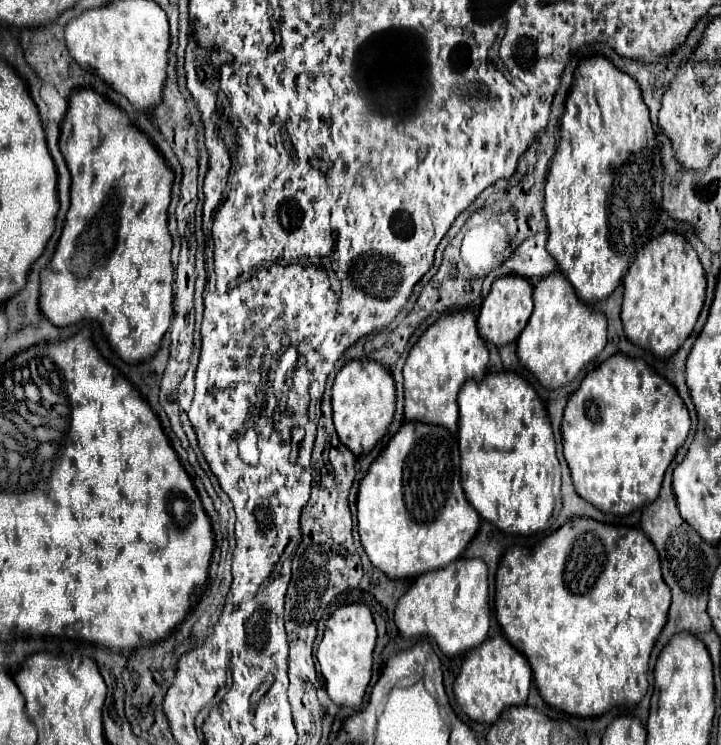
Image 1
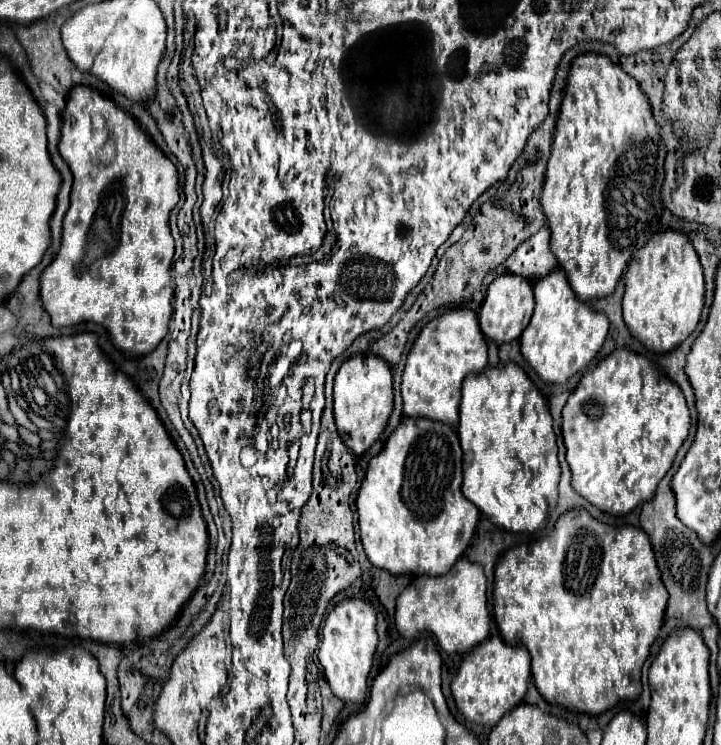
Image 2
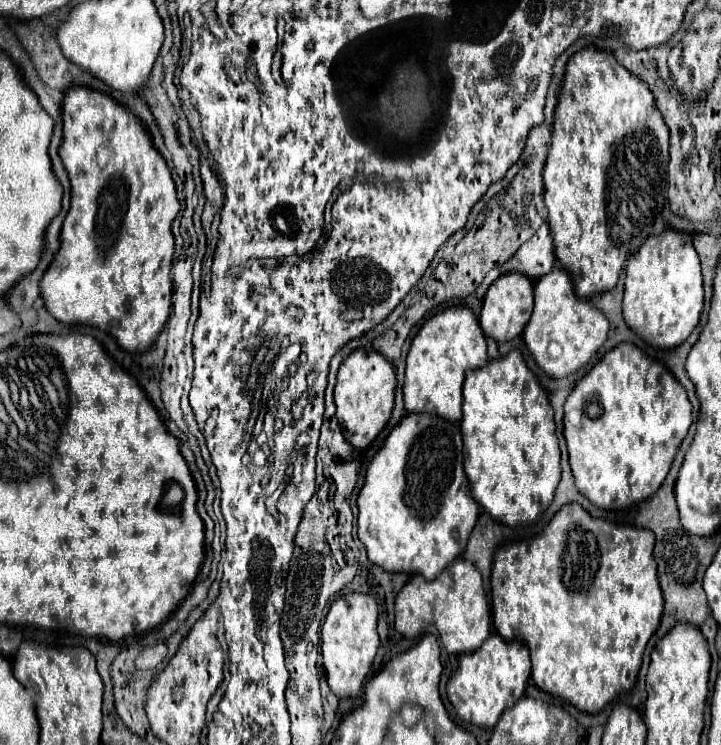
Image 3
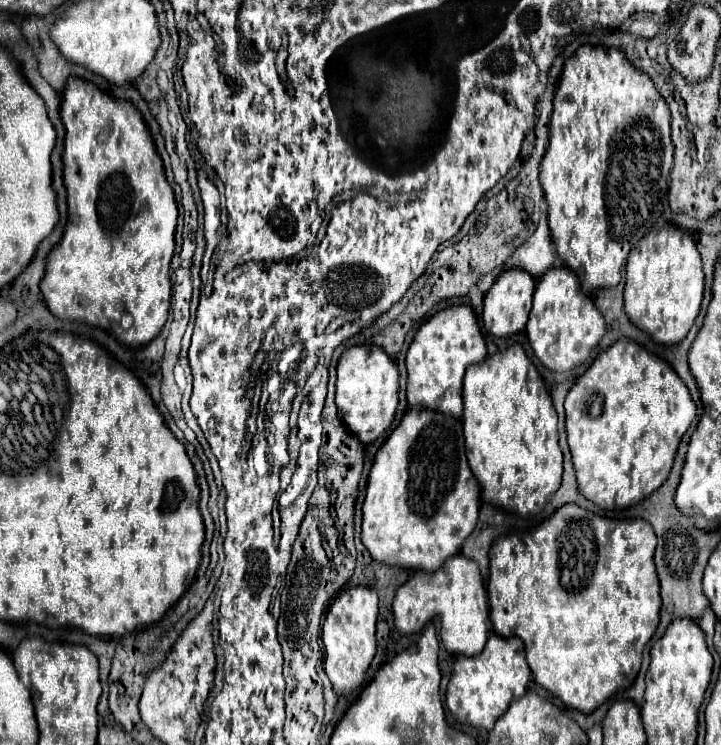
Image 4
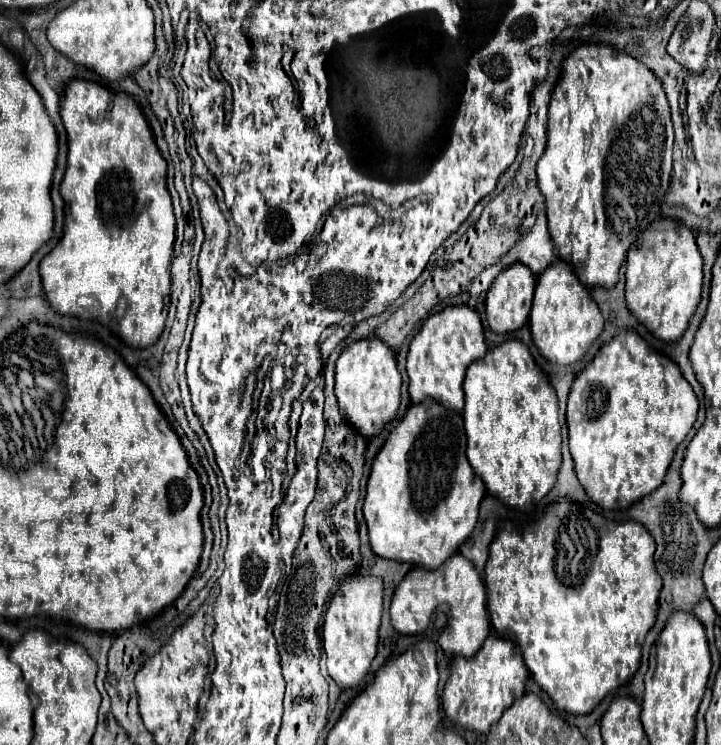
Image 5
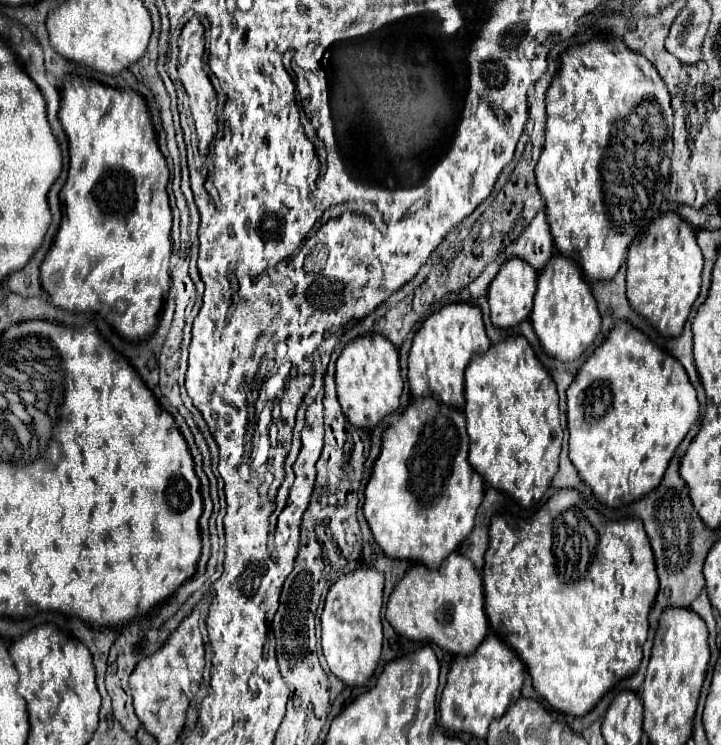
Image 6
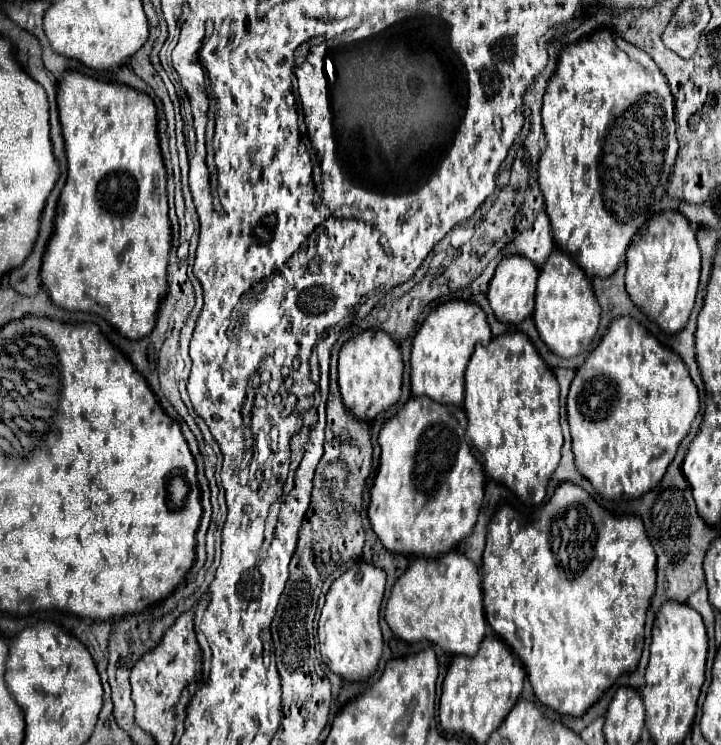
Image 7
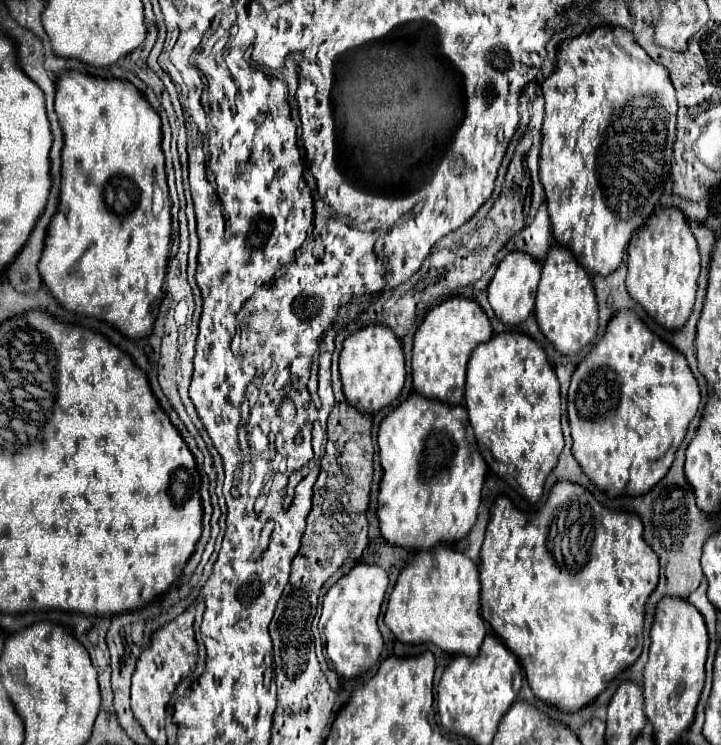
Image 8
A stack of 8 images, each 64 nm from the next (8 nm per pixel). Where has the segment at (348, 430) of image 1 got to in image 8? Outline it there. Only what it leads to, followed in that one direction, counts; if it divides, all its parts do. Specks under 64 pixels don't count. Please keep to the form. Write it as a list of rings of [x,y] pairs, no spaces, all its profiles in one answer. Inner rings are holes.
[[[382,324],[366,326],[354,332],[340,352],[340,380],[346,400],[362,414],[378,412],[390,406],[404,386],[404,354],[394,332]]]

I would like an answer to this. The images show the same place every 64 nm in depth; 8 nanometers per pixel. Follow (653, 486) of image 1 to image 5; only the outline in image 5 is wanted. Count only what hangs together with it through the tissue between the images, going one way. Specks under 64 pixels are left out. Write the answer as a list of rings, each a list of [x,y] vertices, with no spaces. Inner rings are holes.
[[[624,330],[614,336],[594,360],[576,376],[566,410],[570,454],[576,464],[576,476],[588,498],[606,510],[622,510],[654,492],[674,458],[674,448],[684,440],[698,414],[694,390],[680,374],[678,366],[664,354],[654,352],[636,332]]]

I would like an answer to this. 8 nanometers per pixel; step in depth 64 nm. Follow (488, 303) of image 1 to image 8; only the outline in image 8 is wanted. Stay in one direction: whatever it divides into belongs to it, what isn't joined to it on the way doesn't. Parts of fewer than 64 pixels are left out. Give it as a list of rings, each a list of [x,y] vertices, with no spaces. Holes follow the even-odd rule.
[[[524,252],[506,254],[504,260],[498,264],[498,270],[488,286],[488,300],[496,318],[504,324],[524,322],[534,310],[538,282],[540,282],[540,264],[536,260],[530,260],[530,256],[526,256]]]

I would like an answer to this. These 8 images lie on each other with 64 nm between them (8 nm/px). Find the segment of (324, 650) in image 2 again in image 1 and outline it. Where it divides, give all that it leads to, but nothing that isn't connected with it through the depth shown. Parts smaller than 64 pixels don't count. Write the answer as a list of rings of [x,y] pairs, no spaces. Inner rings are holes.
[[[348,604],[340,606],[328,620],[324,628],[324,636],[318,644],[318,664],[324,676],[324,686],[328,698],[338,706],[360,708],[364,700],[364,692],[372,678],[372,652],[376,646],[376,626],[368,606],[364,604]]]

